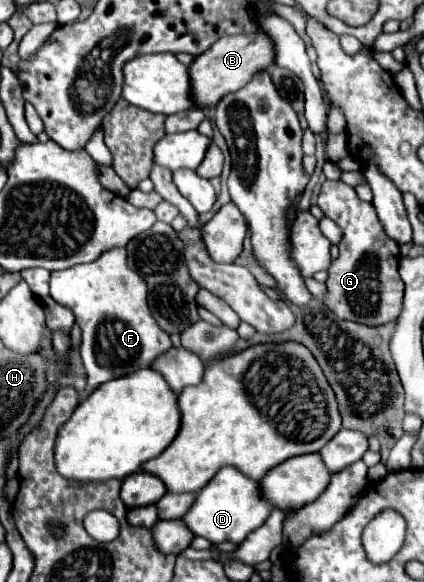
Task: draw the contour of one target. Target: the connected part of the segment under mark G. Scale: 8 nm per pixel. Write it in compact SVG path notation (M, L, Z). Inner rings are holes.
M326 180L322 184L318 206L344 232L342 242L338 244L340 256L338 260L332 260L328 268L328 280L326 280L328 296L324 300L328 308L332 308L344 320L358 320L360 324L368 326L396 320L396 312L400 312L404 296L404 282L400 280L398 274L400 248L396 246L394 240L390 240L384 234L374 206L360 200L356 190L340 180L338 182ZM372 300L378 300L374 310L372 310Z

